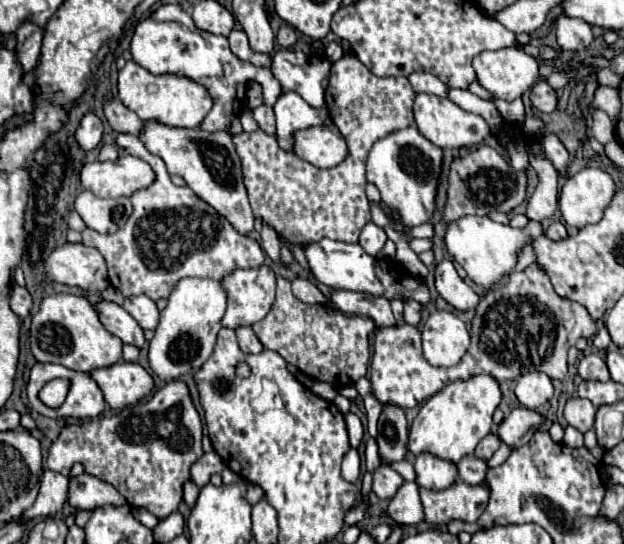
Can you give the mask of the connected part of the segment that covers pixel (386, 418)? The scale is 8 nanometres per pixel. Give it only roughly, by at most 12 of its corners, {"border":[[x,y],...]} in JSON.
{"border":[[384,406],[378,420],[382,464],[408,454],[402,408]]}

